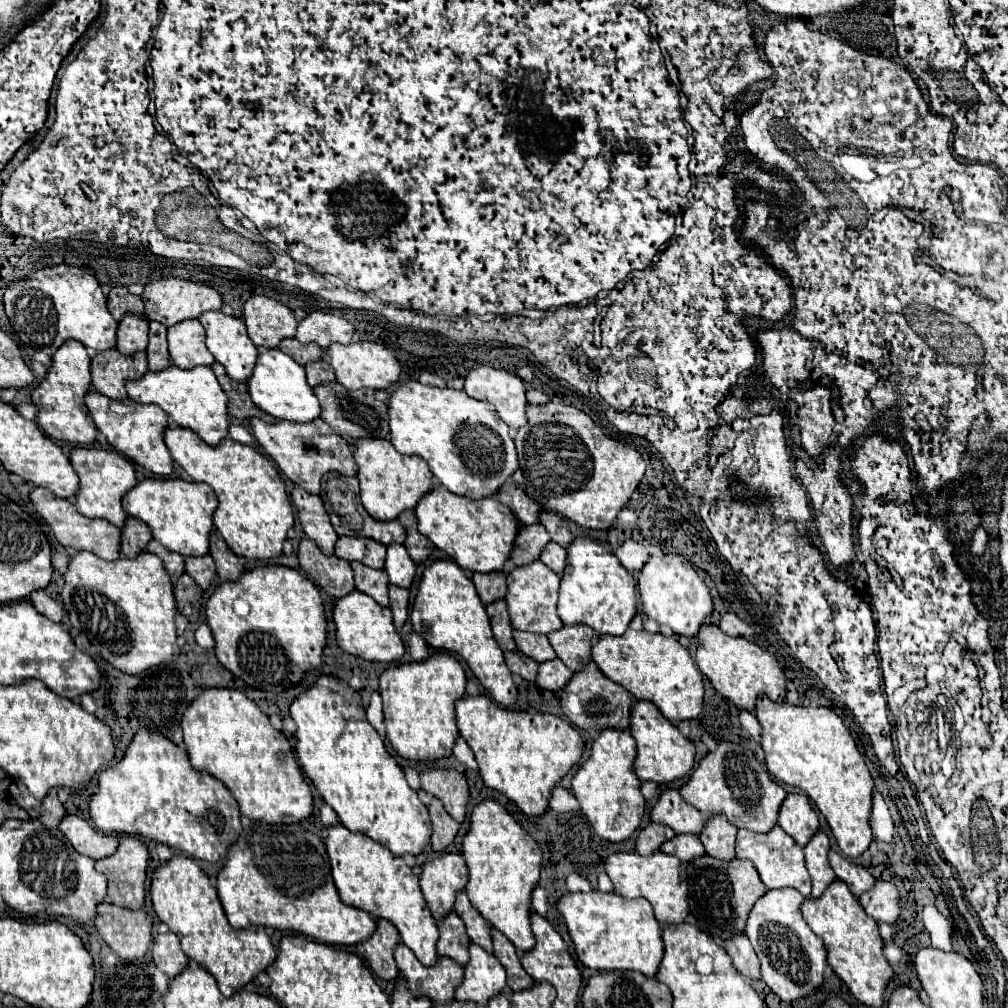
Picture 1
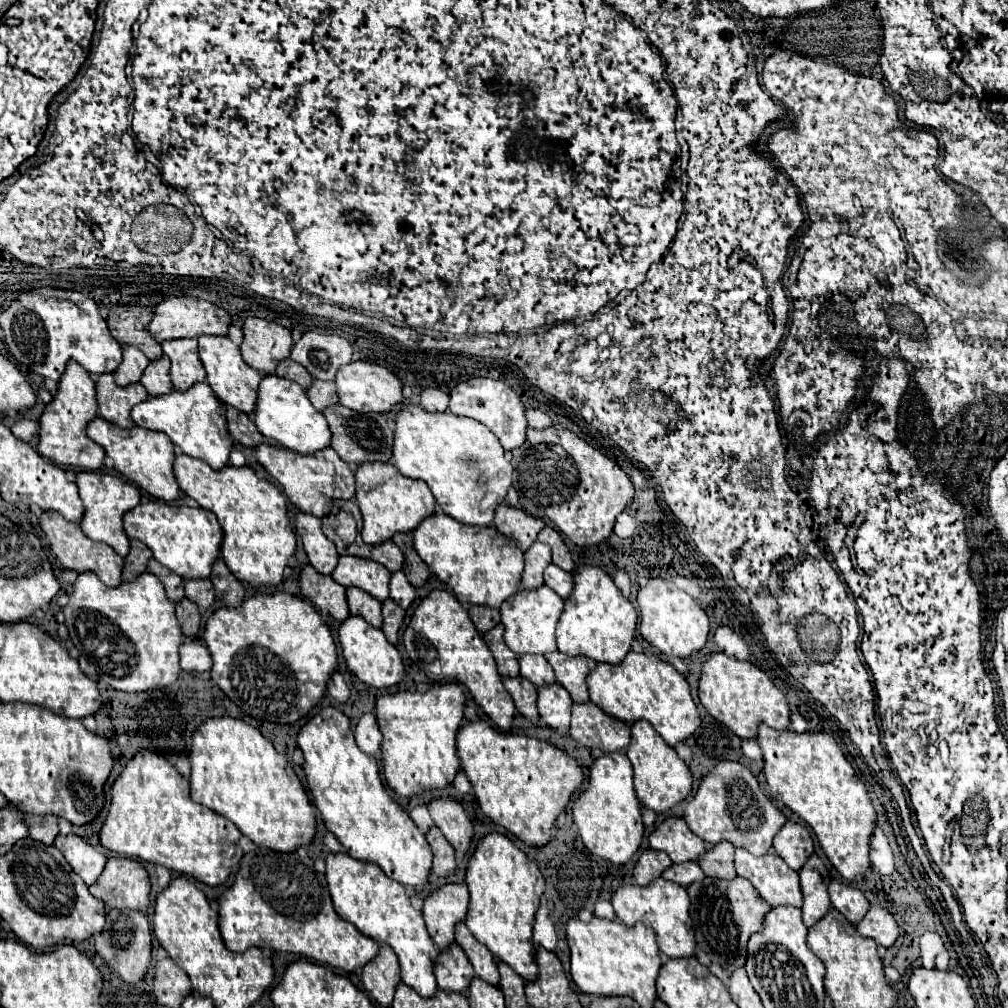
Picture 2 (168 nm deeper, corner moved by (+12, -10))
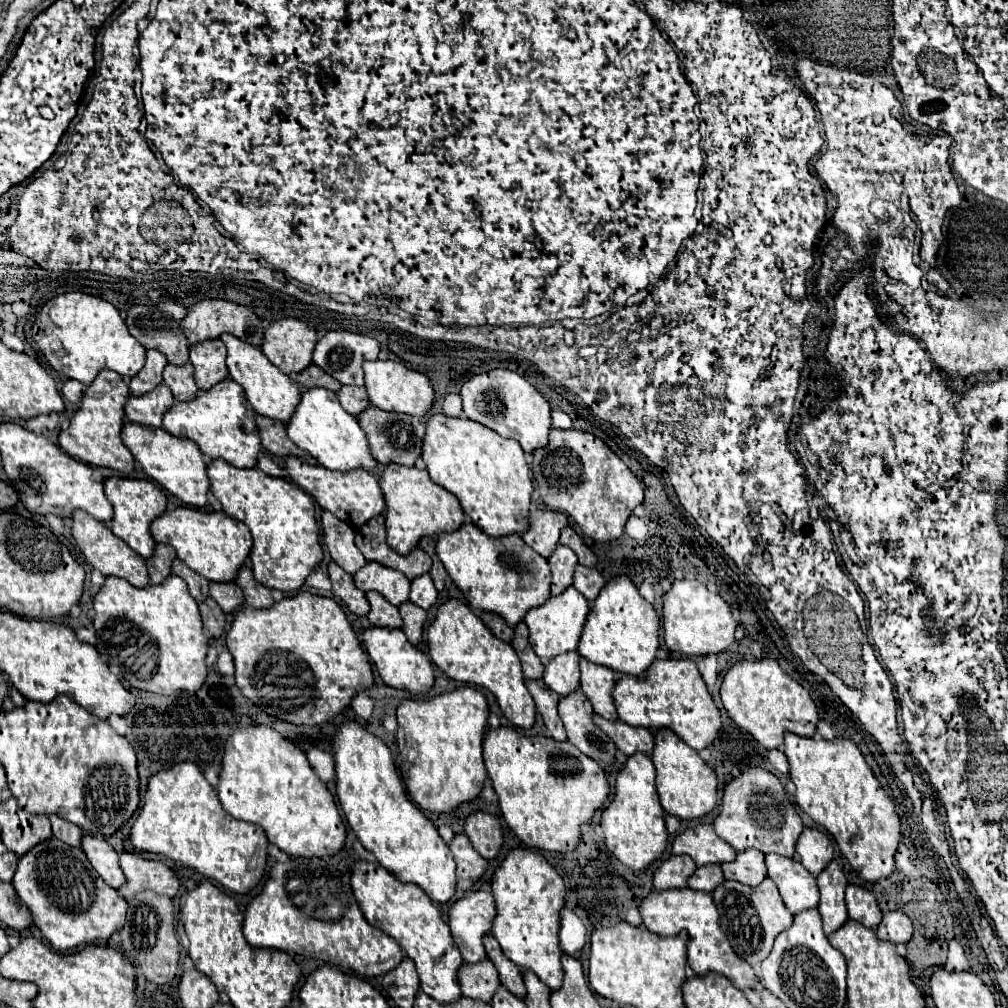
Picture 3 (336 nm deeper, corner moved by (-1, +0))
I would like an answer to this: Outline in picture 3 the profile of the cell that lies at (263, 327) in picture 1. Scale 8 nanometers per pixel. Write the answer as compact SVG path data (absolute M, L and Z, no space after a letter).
M286 317L270 323L264 331L264 345L260 345L260 349L272 365L292 375L312 363L316 339L316 331L304 321Z

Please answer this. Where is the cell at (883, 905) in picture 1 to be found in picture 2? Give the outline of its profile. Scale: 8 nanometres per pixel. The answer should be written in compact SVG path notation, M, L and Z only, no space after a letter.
M871 907L861 923L857 923L857 933L873 939L877 945L891 947L899 937L899 927L889 911L883 907Z

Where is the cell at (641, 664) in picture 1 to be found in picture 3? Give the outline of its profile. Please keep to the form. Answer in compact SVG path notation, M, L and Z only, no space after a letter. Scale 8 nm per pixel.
M658 659L652 661L642 677L620 675L612 689L612 699L620 721L646 729L668 727L696 751L708 747L722 725L720 711L714 705L698 667L690 659Z

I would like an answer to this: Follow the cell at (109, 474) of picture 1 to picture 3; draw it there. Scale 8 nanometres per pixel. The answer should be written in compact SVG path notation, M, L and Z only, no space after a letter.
M110 477L104 481L104 493L114 507L114 517L110 519L108 527L114 535L124 539L138 555L150 557L154 549L154 539L150 535L150 523L154 517L162 515L166 509L166 495L160 485L148 479L128 479L128 477Z

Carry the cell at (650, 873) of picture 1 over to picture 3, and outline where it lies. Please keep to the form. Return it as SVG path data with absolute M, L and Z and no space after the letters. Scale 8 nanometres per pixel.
M684 887L684 889L664 889L664 893L652 891L648 897L644 897L640 901L638 911L642 915L646 929L650 929L652 933L678 935L682 929L686 929L690 933L686 949L688 949L688 965L694 969L694 973L716 971L716 973L726 975L738 989L744 989L744 987L756 989L758 975L728 945L728 939L720 929L718 911L716 911L716 905L714 905L710 893L696 893L696 889L688 889L688 887Z

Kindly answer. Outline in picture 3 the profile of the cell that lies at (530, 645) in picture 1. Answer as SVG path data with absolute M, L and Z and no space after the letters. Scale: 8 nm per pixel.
M562 653L552 657L552 661L544 667L544 683L556 691L558 695L568 695L580 687L580 669L578 669L578 653Z

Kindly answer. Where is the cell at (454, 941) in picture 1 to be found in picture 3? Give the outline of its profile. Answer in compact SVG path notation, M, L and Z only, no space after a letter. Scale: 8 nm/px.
M490 959L478 961L476 965L462 963L460 973L458 973L458 981L460 981L464 997L482 999L482 1001L490 1001L494 991L500 985L496 967L492 965Z

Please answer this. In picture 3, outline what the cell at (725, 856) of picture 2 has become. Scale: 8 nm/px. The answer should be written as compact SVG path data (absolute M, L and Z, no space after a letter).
M746 849L744 853L736 855L736 861L728 861L720 867L726 879L734 879L752 887L758 885L766 877L764 853L760 853L758 849Z

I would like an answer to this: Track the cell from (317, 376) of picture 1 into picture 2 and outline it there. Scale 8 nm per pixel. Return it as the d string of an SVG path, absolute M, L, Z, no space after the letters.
M315 381L311 385L311 391L307 391L311 403L315 409L323 411L331 405L339 403L339 395L337 395L337 387L333 383L323 383L323 381Z

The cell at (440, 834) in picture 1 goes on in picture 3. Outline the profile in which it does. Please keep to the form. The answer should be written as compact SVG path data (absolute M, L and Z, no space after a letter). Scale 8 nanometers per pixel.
M456 833L454 839L448 843L448 847L456 859L456 875L460 879L476 881L482 877L482 873L488 867L488 861L474 851L470 839L464 833Z

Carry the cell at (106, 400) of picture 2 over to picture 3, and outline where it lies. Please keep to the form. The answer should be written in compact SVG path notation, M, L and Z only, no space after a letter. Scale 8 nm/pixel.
M160 383L156 389L152 389L152 393L144 393L144 397L130 395L126 399L124 413L126 413L126 419L132 423L160 427L162 415L172 403L174 403L174 397L170 389L164 383Z

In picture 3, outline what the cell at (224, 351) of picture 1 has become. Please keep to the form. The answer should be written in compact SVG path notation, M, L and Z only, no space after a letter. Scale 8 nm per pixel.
M224 333L224 337L220 339L224 341L226 349L228 349L228 357L226 357L226 367L228 367L228 375L230 379L234 379L238 385L242 385L248 401L252 403L254 411L264 415L264 417L270 417L270 419L276 419L276 421L282 421L286 423L292 415L292 411L296 409L298 401L300 401L300 393L302 389L298 387L296 381L290 381L288 375L284 375L278 367L274 367L258 347L246 343L246 341L240 341L238 337L230 337L228 333Z

